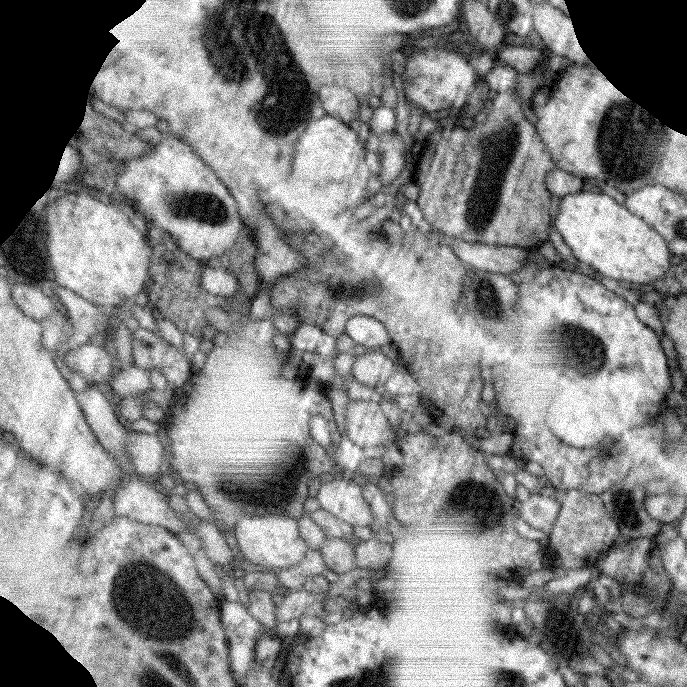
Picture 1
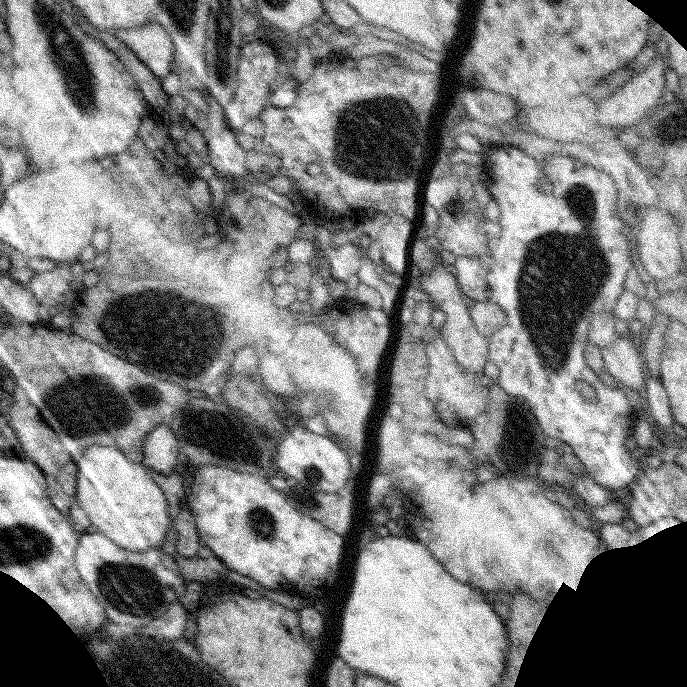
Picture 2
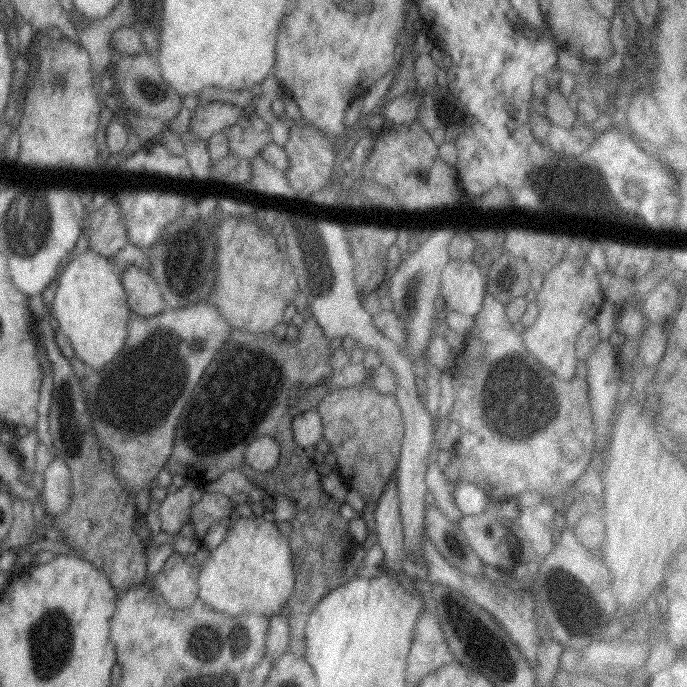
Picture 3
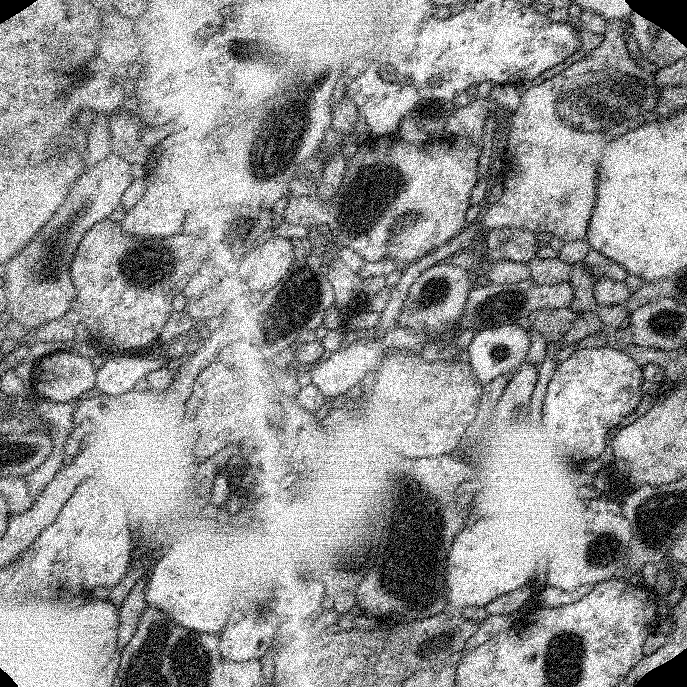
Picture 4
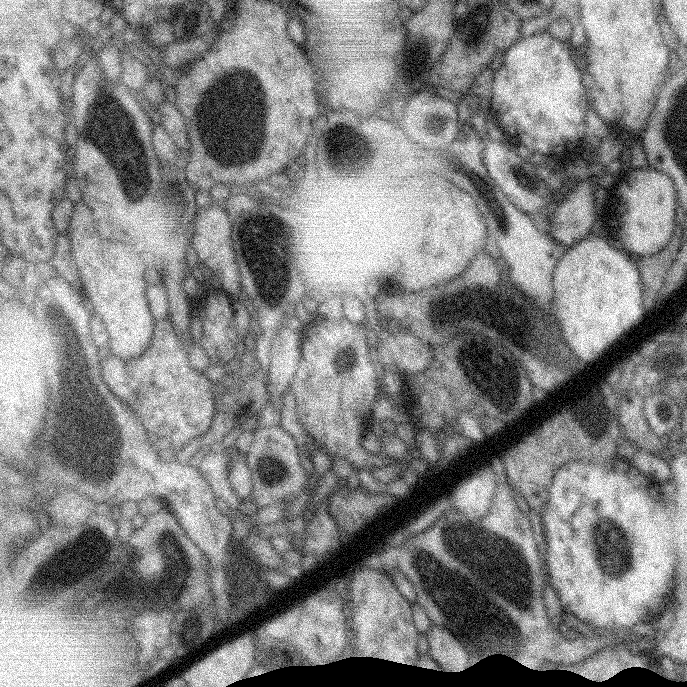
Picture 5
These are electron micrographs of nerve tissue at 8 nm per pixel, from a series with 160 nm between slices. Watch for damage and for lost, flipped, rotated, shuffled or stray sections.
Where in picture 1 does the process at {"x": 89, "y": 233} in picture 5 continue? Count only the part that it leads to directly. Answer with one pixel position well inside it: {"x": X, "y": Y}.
{"x": 273, "y": 541}

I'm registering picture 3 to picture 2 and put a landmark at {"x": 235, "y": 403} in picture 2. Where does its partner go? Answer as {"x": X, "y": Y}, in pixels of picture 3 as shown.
{"x": 231, "y": 290}

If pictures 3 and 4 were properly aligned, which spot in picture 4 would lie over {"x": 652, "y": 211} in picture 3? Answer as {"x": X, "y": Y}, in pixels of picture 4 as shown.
{"x": 234, "y": 33}

